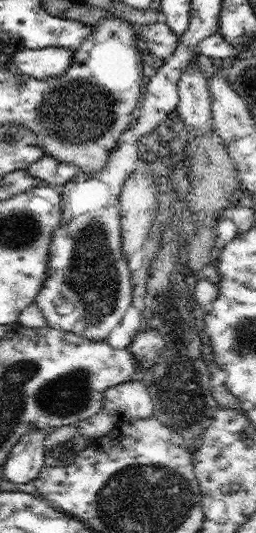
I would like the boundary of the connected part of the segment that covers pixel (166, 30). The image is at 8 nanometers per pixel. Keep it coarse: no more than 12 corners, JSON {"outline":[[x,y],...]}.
{"outline":[[165,21],[134,24],[149,51],[163,60],[176,52],[180,37]]}

